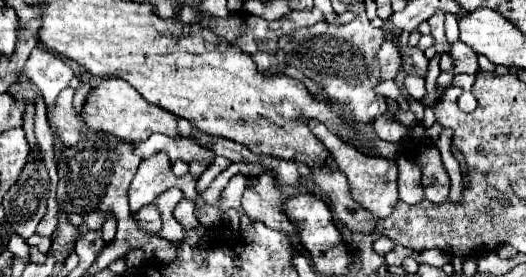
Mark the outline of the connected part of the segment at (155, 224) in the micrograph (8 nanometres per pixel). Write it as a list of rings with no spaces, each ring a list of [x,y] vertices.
[[[155,204],[143,206],[139,212],[133,214],[133,218],[137,220],[137,224],[141,224],[141,228],[149,228],[151,232],[161,232],[161,212],[157,210]]]

